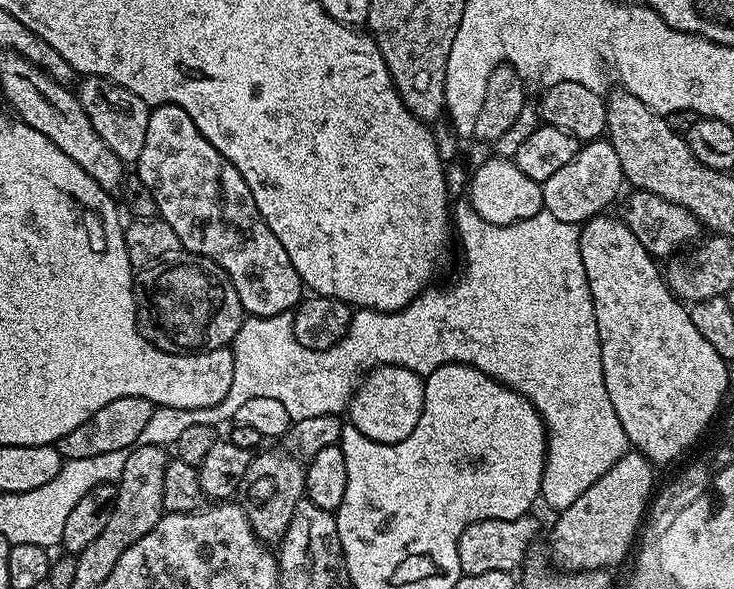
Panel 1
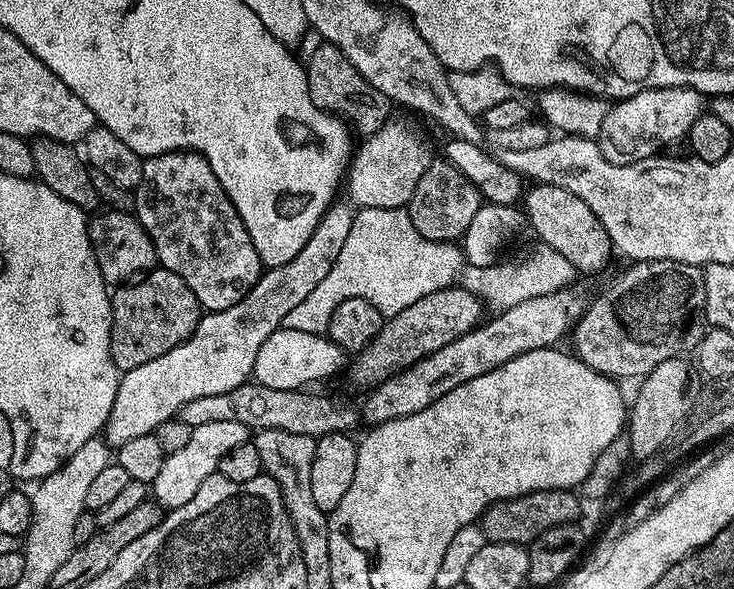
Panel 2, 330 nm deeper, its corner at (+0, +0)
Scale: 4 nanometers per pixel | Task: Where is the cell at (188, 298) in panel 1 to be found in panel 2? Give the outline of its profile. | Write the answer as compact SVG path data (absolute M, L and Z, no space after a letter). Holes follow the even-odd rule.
M163 266L151 269L135 282L125 283L117 292L115 289L111 298L110 354L114 366L121 373L134 370L134 366L142 366L142 362L150 362L187 340L202 315L198 298L194 298L190 286Z

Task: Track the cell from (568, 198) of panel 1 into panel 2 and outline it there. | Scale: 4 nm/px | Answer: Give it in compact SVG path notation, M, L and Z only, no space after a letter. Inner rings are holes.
M641 88L605 111L598 137L602 154L615 164L633 164L663 153L667 144L687 137L690 126L694 126L705 108L705 97L693 88Z

